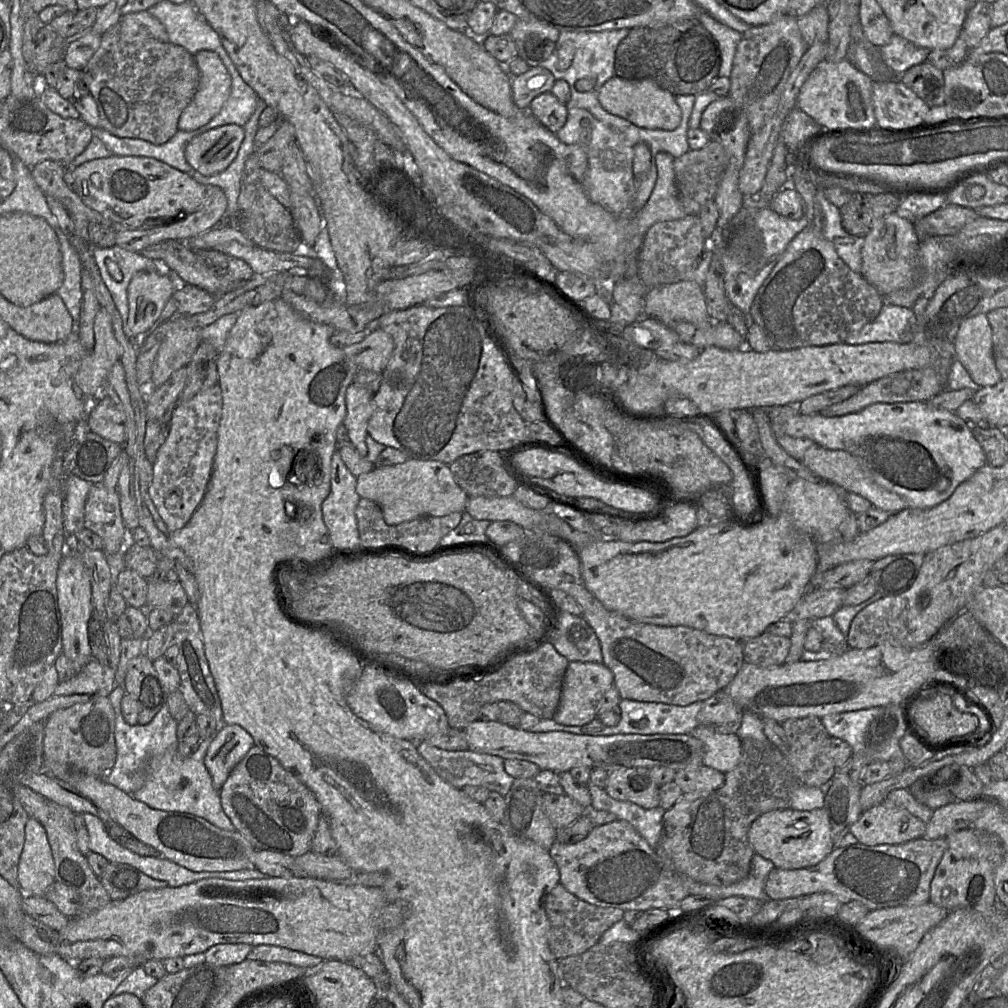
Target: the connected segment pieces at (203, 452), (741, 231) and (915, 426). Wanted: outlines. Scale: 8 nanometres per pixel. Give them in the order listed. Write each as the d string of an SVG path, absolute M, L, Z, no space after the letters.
M215 384L185 402L178 402L172 411L167 437L153 465L153 480L148 494L167 532L183 528L201 503L217 448L217 431L222 414L222 395Z
M743 206L724 227L715 228L708 241L714 255L718 255L724 272L724 287L731 305L745 315L747 329L754 323L750 315L753 300L771 269L784 253L790 241L807 225L805 216L790 220L776 214L769 206Z
M927 402L879 403L840 417L799 413L784 423L784 433L812 440L830 450L848 452L864 465L879 486L898 494L907 502L908 508L914 509L929 509L946 501L961 483L987 464L984 451L972 434L971 425L955 412L935 410Z

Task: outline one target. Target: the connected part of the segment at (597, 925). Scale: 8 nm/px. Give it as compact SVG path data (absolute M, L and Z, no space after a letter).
M561 883L548 894L545 910L550 922L549 947L557 960L581 954L596 945L601 936L623 919L625 911L589 904L565 889Z

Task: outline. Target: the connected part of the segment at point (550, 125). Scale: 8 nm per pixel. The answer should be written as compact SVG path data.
M551 91L534 98L529 110L553 133L563 128L568 117L567 103L559 100Z

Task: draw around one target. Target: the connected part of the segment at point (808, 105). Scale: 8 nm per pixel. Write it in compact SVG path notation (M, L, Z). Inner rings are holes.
M824 59L815 67L801 86L796 100L796 107L825 128L871 127L876 125L872 99L873 81L870 76L857 69L848 59L839 62Z

